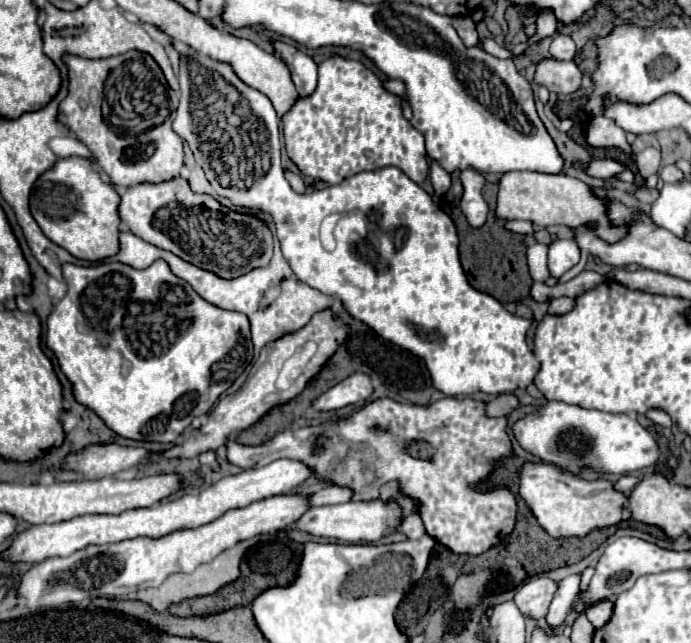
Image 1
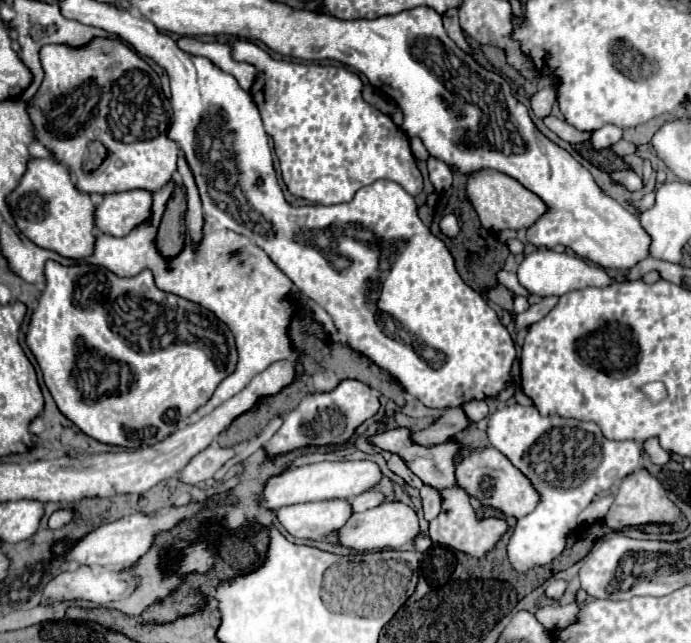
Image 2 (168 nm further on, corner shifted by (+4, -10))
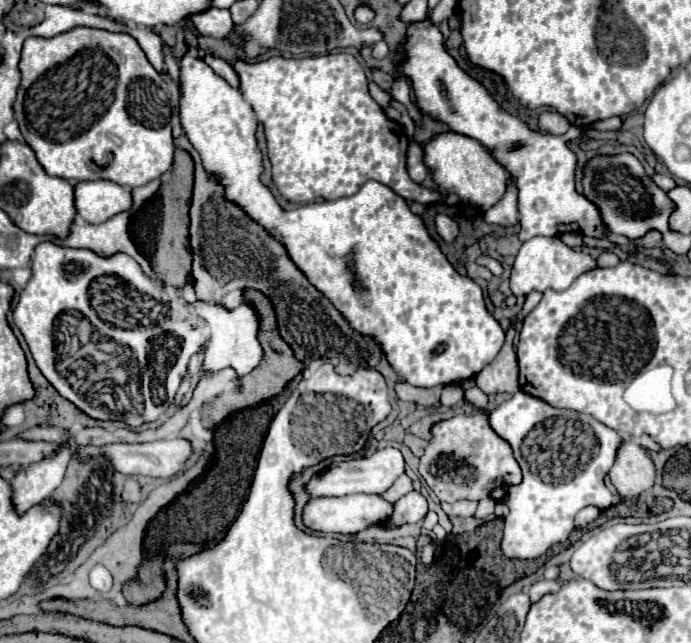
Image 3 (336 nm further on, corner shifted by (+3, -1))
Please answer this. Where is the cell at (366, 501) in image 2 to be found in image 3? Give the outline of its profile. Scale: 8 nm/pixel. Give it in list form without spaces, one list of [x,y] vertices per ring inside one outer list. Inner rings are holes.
[[[402,474],[396,482],[394,482],[394,486],[388,490],[388,492],[384,492],[382,494],[382,498],[386,498],[388,502],[396,502],[398,498],[402,498],[404,494],[408,494],[412,490],[412,480],[406,476],[406,474]]]

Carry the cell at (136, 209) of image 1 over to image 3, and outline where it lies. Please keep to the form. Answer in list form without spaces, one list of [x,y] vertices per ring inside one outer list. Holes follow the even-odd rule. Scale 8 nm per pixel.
[[[108,180],[78,182],[74,186],[74,206],[78,216],[86,222],[100,224],[118,212],[128,210],[132,206],[132,194],[128,188]]]

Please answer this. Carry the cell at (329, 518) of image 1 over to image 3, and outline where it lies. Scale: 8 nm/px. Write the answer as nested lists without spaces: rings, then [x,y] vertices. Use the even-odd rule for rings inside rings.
[[[408,492],[394,504],[394,514],[390,518],[392,526],[402,526],[408,522],[420,522],[424,520],[428,512],[428,502],[420,492]]]

